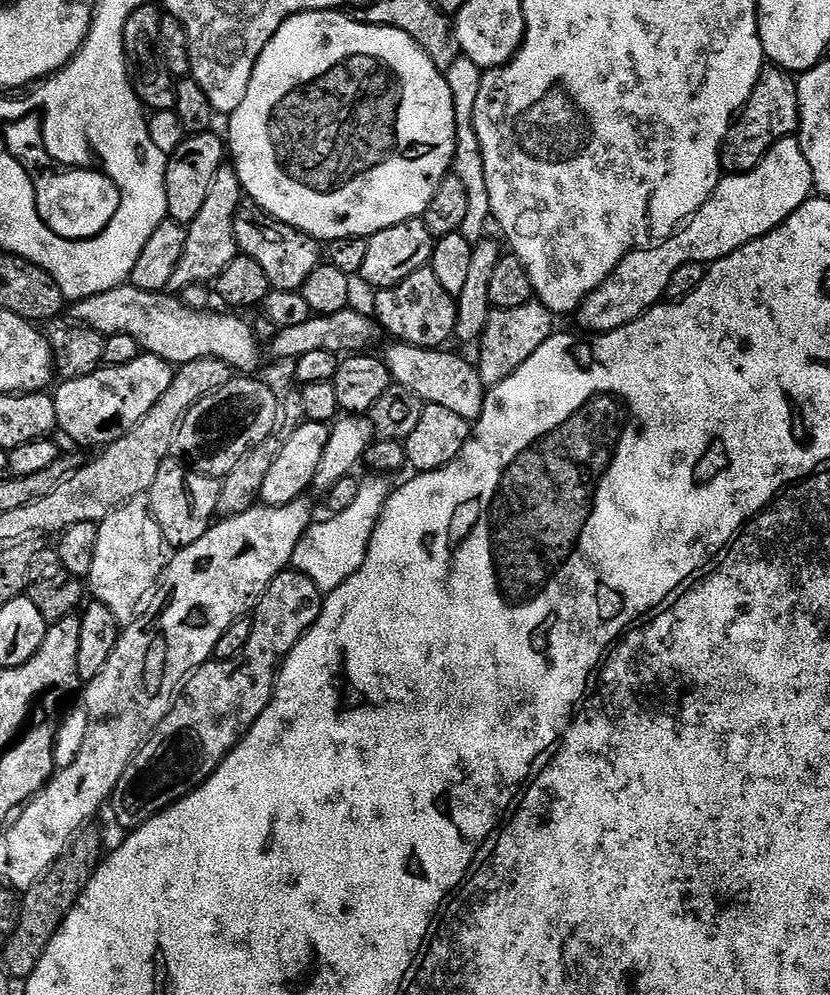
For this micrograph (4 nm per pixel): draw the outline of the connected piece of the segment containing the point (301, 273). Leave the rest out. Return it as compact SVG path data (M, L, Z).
M241 206L234 218L234 238L237 249L243 255L254 258L262 266L269 285L283 292L298 292L300 287L314 274L322 262L321 241L300 232L281 220L275 220L267 212L255 206Z

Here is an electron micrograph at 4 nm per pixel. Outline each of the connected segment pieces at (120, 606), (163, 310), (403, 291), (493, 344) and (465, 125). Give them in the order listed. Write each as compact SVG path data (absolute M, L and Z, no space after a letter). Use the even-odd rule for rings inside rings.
M144 498L122 505L105 520L101 520L99 526L94 566L90 566L90 574L86 578L91 599L106 606L106 610L114 614L117 624L135 625L153 611L157 599L155 588L158 588L166 571L164 535L154 518L149 501Z
M121 286L102 294L94 294L85 300L75 301L71 308L71 319L77 325L99 332L105 338L130 334L130 338L137 340L147 355L162 358L173 366L194 362L198 358L218 358L237 373L248 374L253 371L251 368L260 364L262 344L257 340L253 325L248 320L239 320L236 317L239 315L229 314L227 311L199 312L187 308L183 299L172 294Z
M429 266L410 274L398 286L381 288L375 293L375 319L385 333L388 332L399 343L412 344L415 348L443 349L449 339L453 339L456 330L456 301L442 285Z
M535 298L513 310L493 309L478 344L480 354L476 357L476 365L484 384L491 386L508 378L554 334L554 322L554 314Z
M461 54L447 70L450 94L454 96L454 118L456 119L456 153L452 163L454 175L462 181L466 189L466 219L462 222L460 233L466 242L477 245L485 239L484 232L490 228L492 211L490 194L486 190L486 166L482 166L482 146L478 146L478 134L474 131L474 106L478 102L478 86L482 86L484 72L470 57Z

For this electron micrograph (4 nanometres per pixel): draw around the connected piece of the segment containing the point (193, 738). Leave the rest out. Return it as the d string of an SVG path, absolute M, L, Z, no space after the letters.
M285 570L277 574L251 613L252 629L250 642L246 642L246 650L229 660L213 658L196 669L179 689L166 718L162 718L162 722L141 746L136 757L126 766L118 786L110 797L112 816L124 830L135 830L150 822L150 818L166 811L182 797L189 796L195 788L200 788L206 783L210 774L214 774L216 767L252 729L262 710L266 710L272 691L276 689L276 676L280 672L280 667L286 662L290 650L294 650L294 646L298 646L298 642L311 630L314 622L318 622L318 614L323 605L324 596L320 588L314 586L314 582L306 578L306 574L295 570Z

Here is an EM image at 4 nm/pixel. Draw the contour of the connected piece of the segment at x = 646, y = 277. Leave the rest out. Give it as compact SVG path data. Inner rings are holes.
M796 136L782 138L754 170L741 176L725 175L710 198L698 210L695 223L676 238L670 238L665 248L657 251L641 250L618 262L614 274L598 286L580 303L574 319L585 328L585 333L613 332L640 316L665 299L664 291L670 283L670 274L686 262L698 262L708 266L713 260L726 258L734 250L762 238L774 230L794 210L798 210L813 195L810 162L802 154L802 146Z

